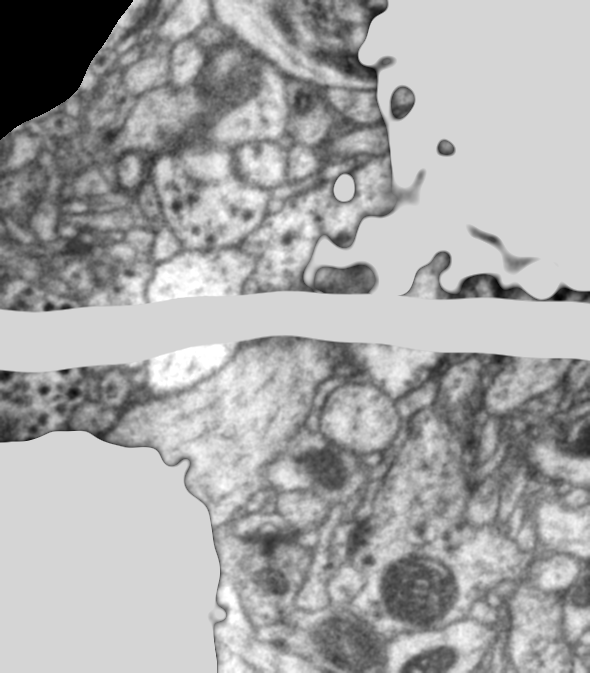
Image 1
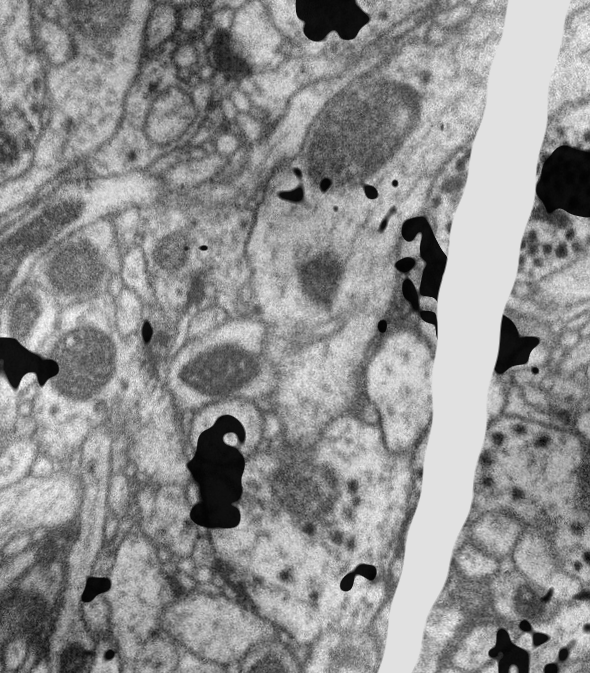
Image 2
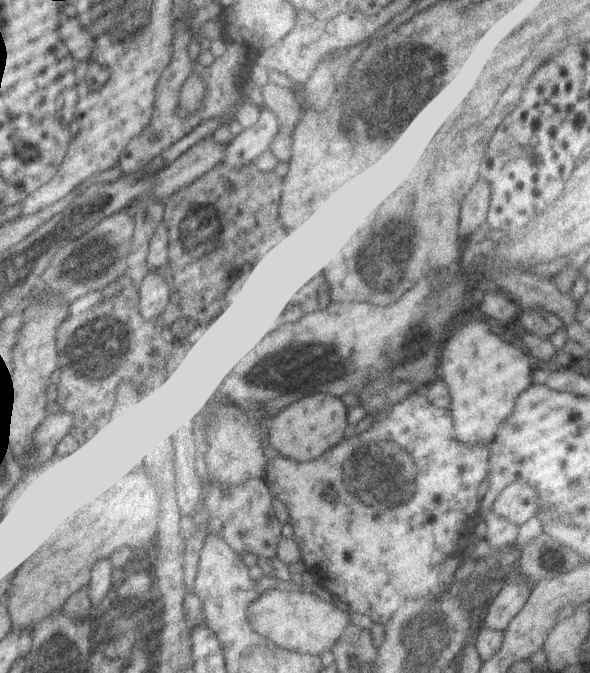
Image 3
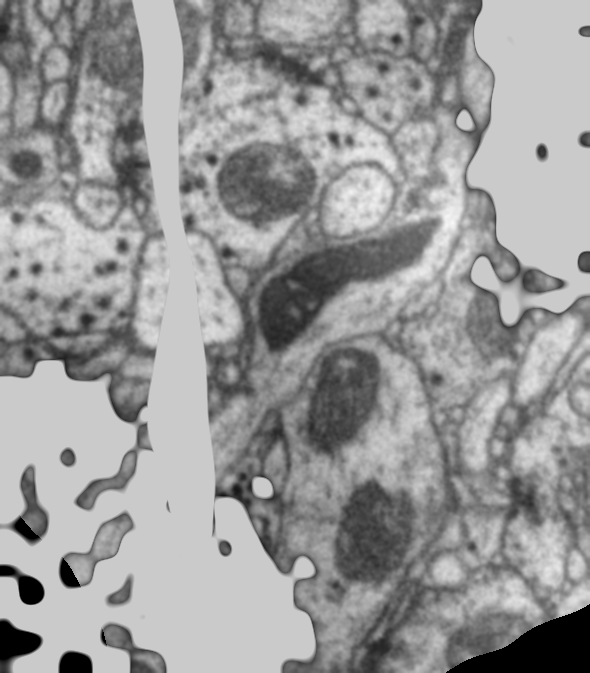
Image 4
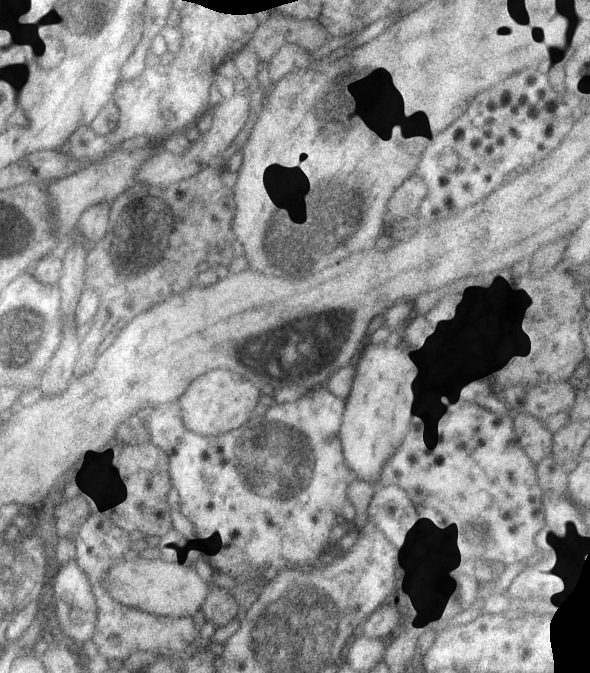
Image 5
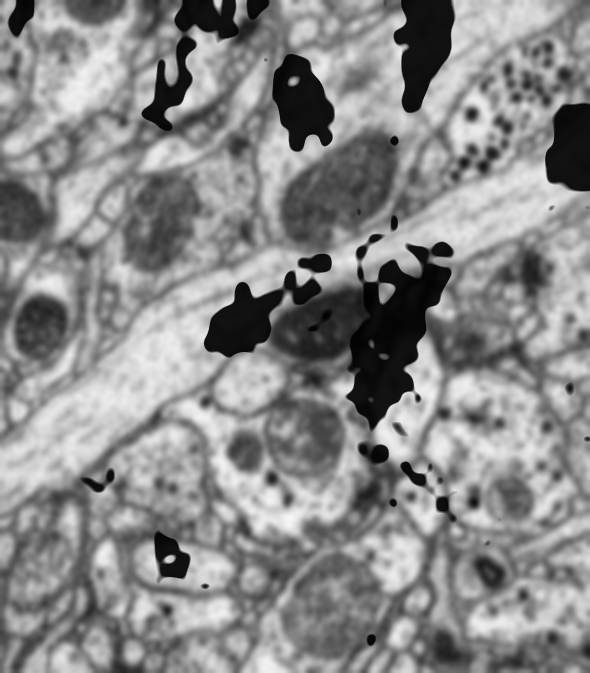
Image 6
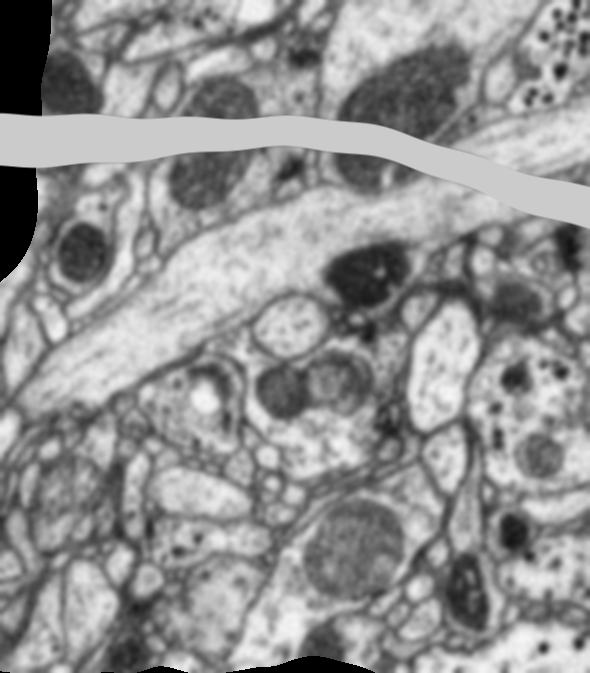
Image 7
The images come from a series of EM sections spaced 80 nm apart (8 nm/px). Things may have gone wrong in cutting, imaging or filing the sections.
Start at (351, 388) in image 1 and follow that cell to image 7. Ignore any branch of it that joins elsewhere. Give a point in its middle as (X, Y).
(293, 326)

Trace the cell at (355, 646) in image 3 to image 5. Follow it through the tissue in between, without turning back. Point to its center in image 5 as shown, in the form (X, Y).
(220, 608)

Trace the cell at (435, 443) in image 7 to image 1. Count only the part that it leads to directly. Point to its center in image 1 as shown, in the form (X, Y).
(265, 164)

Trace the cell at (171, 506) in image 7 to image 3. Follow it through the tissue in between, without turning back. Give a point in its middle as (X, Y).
(301, 622)

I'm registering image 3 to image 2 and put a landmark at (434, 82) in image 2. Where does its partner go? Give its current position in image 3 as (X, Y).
(458, 41)

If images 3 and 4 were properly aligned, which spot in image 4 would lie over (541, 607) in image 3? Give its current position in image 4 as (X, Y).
(17, 119)

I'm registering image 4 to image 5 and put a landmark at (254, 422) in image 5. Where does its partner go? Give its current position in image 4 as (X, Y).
(307, 204)

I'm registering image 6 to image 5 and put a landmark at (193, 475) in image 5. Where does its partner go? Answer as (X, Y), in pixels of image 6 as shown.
(225, 456)

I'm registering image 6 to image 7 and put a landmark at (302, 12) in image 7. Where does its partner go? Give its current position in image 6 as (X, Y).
(236, 100)

